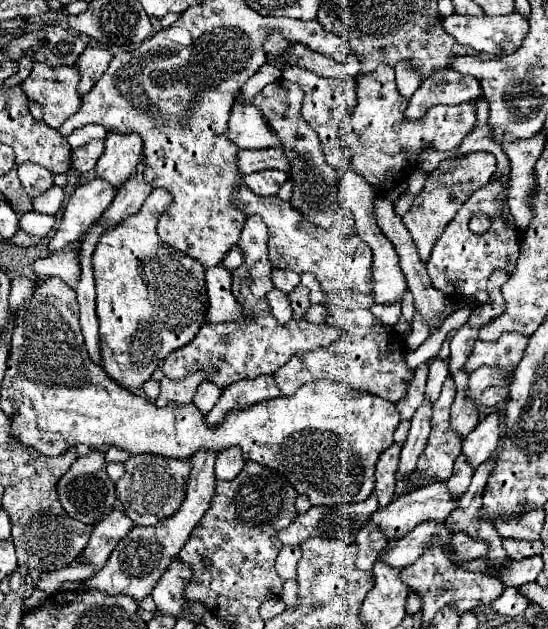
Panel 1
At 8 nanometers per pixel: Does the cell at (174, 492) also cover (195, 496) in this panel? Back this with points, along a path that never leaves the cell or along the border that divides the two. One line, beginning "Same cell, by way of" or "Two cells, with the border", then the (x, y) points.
Two cells, with the border (153, 526), (160, 522), (161, 519), (175, 514), (184, 501), (186, 497), (186, 484), (192, 471), (192, 463), (189, 459)

